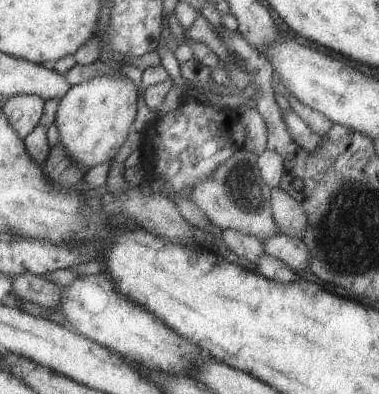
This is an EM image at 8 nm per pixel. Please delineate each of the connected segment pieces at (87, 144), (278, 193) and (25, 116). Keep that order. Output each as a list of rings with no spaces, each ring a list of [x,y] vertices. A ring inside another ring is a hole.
[[[115,70],[113,74],[101,74],[93,80],[71,86],[69,92],[59,100],[55,116],[59,144],[63,144],[67,156],[83,164],[83,168],[113,160],[119,146],[125,142],[133,128],[137,98],[135,84],[125,74],[121,74],[121,70]]]
[[[279,186],[271,188],[269,200],[271,200],[273,222],[279,228],[279,232],[291,238],[303,238],[303,232],[307,228],[307,214],[301,208],[301,204]]]
[[[11,96],[3,106],[3,116],[17,130],[21,138],[25,138],[31,130],[39,126],[39,118],[43,114],[41,96]]]

